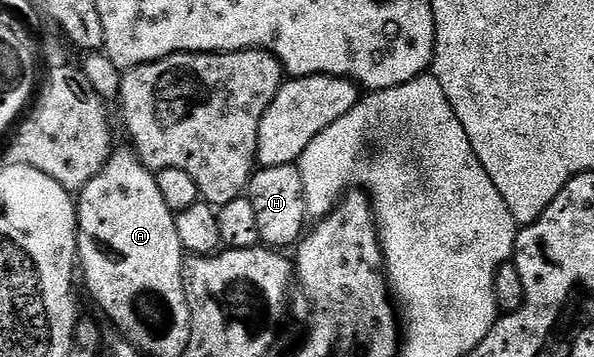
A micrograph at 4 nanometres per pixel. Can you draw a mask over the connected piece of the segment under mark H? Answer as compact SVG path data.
M295 164L269 166L252 172L251 180L245 189L245 195L249 202L253 202L259 238L266 247L287 250L287 247L290 249L292 246L298 245L308 227L309 217L305 210L305 194L301 186L301 174Z

